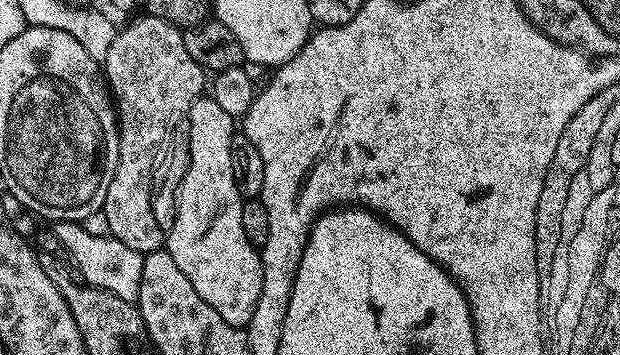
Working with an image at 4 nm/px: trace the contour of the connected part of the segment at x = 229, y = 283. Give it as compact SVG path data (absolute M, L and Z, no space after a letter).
M204 95L191 102L191 110L185 118L185 126L187 125L187 161L191 166L183 173L183 182L179 185L179 202L175 205L175 222L172 223L171 229L165 233L165 248L169 255L173 255L173 263L177 263L177 267L181 267L181 272L187 276L189 283L193 283L197 295L201 295L201 299L205 299L205 303L209 303L209 307L213 307L213 311L217 311L217 315L221 315L221 319L225 319L225 323L245 327L249 323L249 319L253 315L253 307L257 307L257 299L261 296L261 279L263 278L263 258L260 250L245 235L245 227L241 227L241 211L243 210L244 198L240 197L237 191L237 183L233 183L233 155L231 154L231 144L237 132L236 118L229 115L229 111L225 111L225 107L221 107L221 103L217 103L210 97Z

